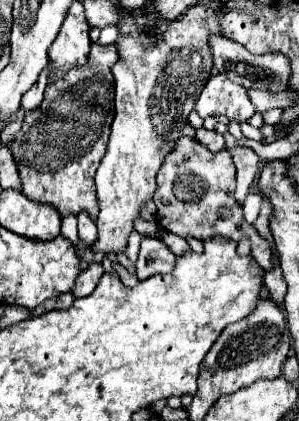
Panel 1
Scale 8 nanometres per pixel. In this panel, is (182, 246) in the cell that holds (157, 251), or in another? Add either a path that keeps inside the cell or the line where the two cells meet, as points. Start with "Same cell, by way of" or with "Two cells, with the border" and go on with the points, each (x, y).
Two cells, with the border (158, 237), (166, 245), (168, 245), (169, 250), (171, 250), (171, 252), (173, 252), (173, 254), (175, 254), (176, 257)

